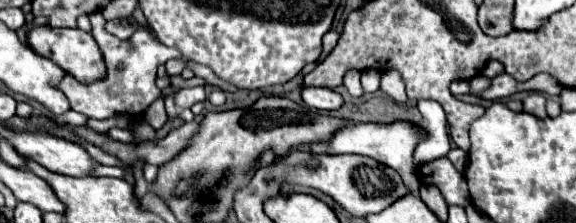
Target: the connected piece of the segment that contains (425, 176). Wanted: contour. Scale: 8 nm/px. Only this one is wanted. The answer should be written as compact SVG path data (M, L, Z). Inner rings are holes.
M446 157L422 165L420 167L420 181L426 185L436 185L442 191L448 205L466 207L470 203L464 175L458 173Z

